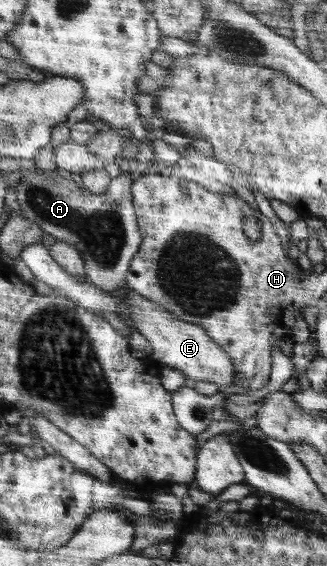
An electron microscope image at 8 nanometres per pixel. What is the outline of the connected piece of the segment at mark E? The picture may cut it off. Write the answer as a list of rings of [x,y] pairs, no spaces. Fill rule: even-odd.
[[[130,290],[126,302],[129,303],[131,312],[134,312],[129,321],[130,325],[147,338],[152,346],[153,363],[159,367],[180,370],[189,380],[213,382],[219,392],[229,385],[234,385],[238,371],[233,359],[206,333],[204,327],[179,319],[159,303],[154,303],[137,291]]]

